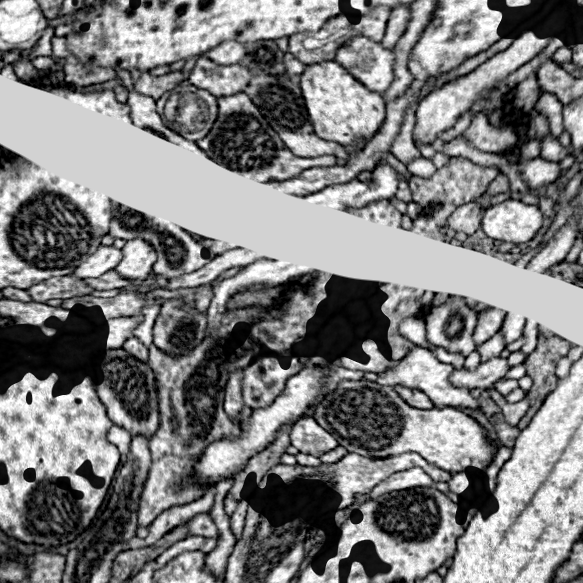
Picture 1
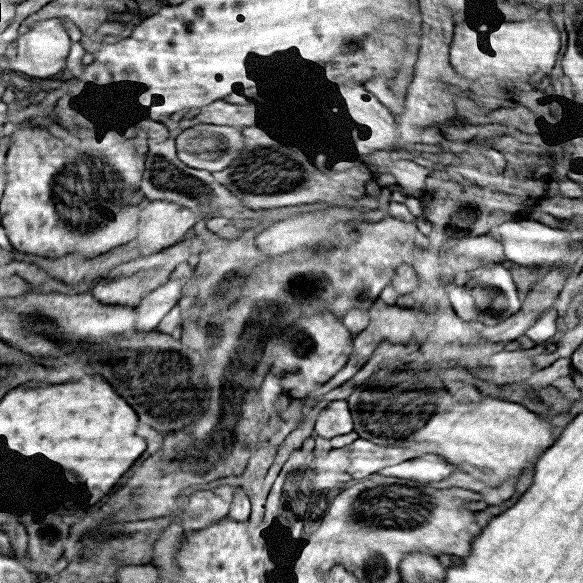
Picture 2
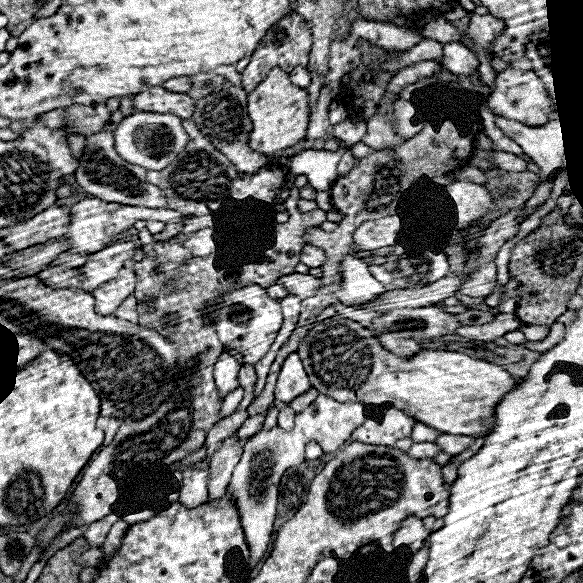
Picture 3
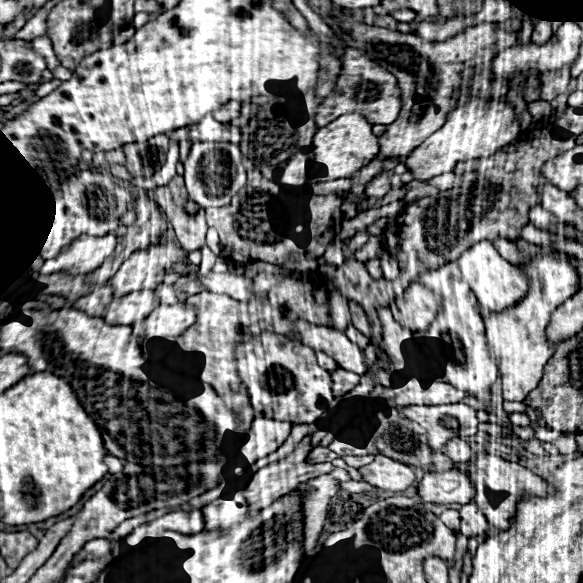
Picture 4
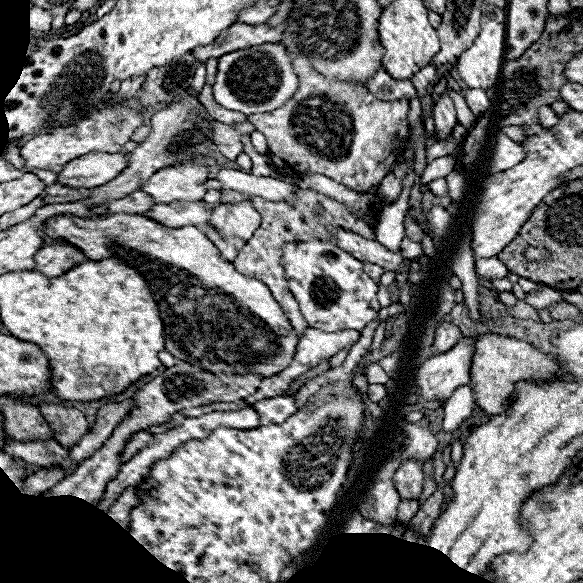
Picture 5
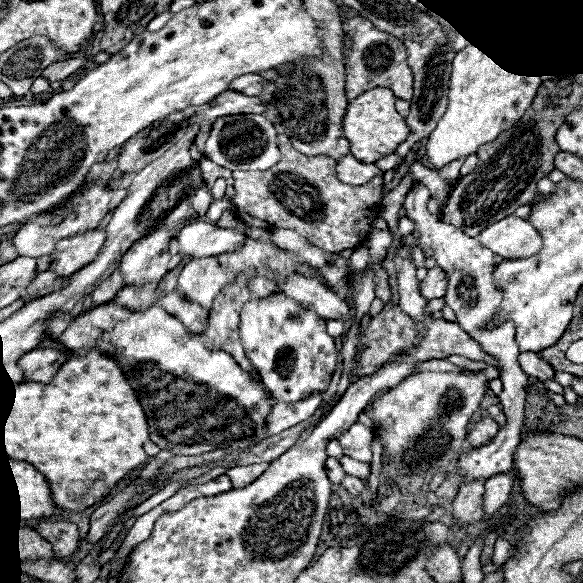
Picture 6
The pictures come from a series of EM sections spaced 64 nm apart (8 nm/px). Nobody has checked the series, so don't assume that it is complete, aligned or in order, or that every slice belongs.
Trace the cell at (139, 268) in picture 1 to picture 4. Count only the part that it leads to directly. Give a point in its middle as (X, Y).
(147, 270)

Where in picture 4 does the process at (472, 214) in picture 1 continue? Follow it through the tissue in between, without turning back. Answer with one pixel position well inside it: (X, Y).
(419, 307)

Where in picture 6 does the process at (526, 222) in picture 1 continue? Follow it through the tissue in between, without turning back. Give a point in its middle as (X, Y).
(513, 237)

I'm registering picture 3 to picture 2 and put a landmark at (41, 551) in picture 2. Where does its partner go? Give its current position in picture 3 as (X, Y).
(12, 566)

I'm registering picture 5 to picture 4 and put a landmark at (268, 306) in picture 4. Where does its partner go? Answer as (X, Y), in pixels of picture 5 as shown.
(324, 221)

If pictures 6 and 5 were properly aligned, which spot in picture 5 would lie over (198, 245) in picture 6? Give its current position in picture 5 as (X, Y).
(234, 187)

